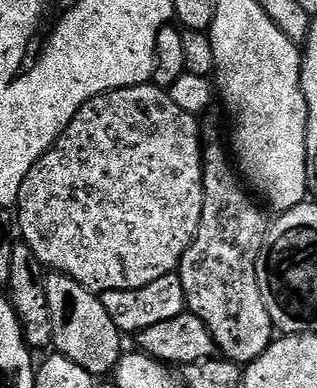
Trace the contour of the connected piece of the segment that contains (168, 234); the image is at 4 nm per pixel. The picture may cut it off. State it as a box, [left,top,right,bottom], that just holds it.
[17,83,204,293]

